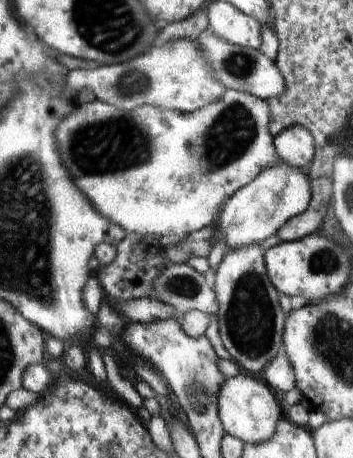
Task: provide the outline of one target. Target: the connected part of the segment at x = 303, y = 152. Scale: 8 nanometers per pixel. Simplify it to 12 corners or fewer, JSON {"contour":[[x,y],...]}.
{"contour":[[300,125],[274,135],[279,161],[301,171],[315,155],[314,137]]}

